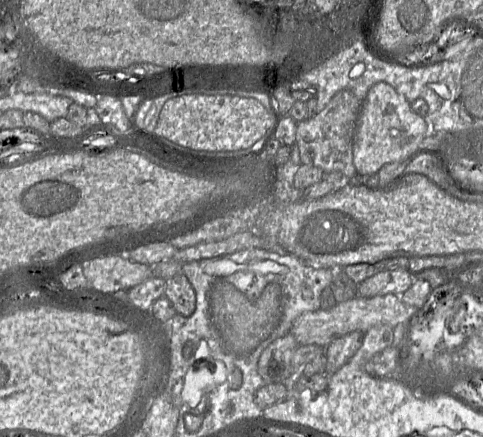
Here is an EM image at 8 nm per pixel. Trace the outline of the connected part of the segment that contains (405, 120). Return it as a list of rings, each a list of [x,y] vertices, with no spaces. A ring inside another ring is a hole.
[[[377,82],[368,91],[361,102],[360,113],[356,121],[353,164],[358,174],[371,175],[383,166],[408,160],[425,151],[420,144],[426,136],[427,123],[424,117],[414,113],[411,104],[386,82]]]

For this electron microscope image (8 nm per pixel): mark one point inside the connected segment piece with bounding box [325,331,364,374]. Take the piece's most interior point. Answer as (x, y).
(341, 350)

